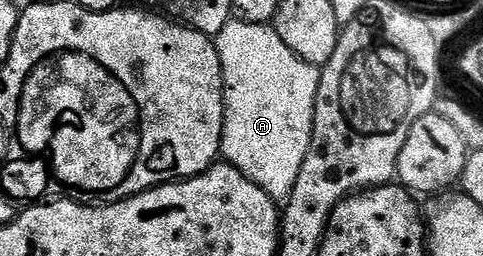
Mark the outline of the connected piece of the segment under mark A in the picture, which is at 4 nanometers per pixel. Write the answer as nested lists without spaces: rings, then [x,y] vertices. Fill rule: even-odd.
[[[232,19],[216,35],[216,44],[222,64],[224,91],[221,156],[225,164],[235,165],[269,197],[285,199],[296,187],[296,175],[300,175],[300,167],[304,167],[304,159],[312,143],[319,66],[310,65],[296,56],[269,24],[257,25],[241,19]]]

